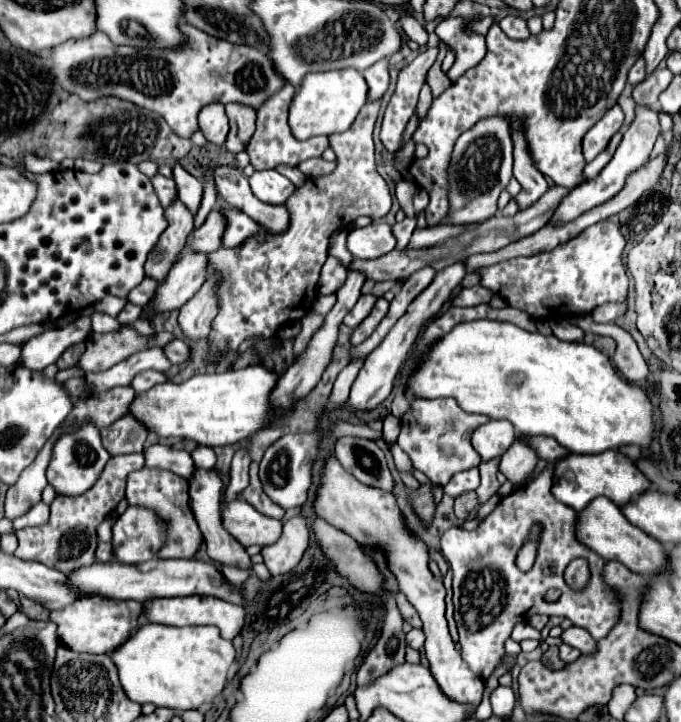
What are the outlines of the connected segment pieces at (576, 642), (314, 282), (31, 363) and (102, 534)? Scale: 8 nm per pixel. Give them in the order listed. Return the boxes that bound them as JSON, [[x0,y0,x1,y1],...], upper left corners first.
[[560,627,596,653],[210,99,390,351],[22,315,92,371],[98,515,116,541]]

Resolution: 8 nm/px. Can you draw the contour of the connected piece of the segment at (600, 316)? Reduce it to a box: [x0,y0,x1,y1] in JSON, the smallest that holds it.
[592,301,626,323]

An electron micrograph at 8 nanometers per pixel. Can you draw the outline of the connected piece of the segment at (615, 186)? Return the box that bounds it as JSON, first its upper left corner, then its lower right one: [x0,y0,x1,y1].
[550,105,660,223]

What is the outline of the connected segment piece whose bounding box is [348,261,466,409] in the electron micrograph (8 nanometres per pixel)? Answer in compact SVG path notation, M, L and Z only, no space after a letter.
M456 261L456 263L440 269L436 273L436 277L432 279L432 283L412 301L412 305L408 307L408 311L392 327L392 331L388 333L388 337L364 361L364 365L362 365L362 369L360 369L354 385L352 385L352 391L350 391L350 399L348 401L350 401L352 407L356 407L356 409L374 409L376 405L380 405L390 395L390 391L394 387L394 379L398 377L398 373L402 369L402 363L408 359L408 355L412 351L412 345L416 343L418 333L420 333L424 321L430 321L432 317L438 315L438 311L450 299L452 289L460 285L460 281L464 279L464 275L466 275L464 261Z

